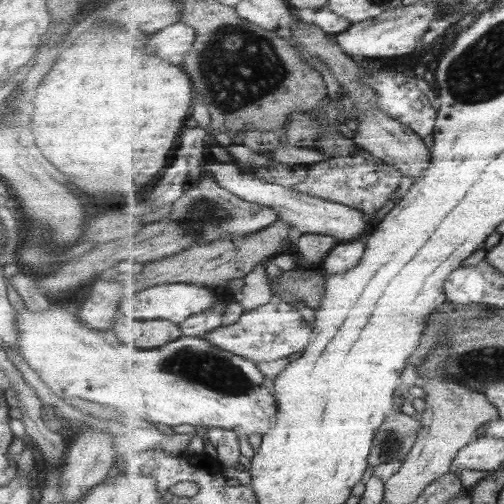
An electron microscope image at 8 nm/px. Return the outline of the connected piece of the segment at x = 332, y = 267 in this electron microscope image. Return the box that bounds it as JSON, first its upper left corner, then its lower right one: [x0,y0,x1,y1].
[322,241,366,274]

